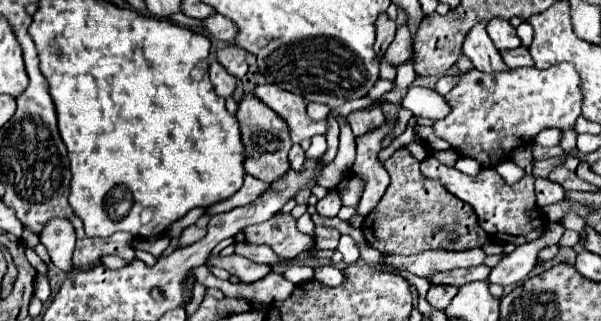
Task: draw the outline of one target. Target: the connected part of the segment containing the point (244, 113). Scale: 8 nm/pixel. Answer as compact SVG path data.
M247 91L243 95L243 99L239 101L237 121L241 125L243 145L245 145L247 153L251 155L245 161L245 171L249 175L261 179L261 181L267 181L267 183L273 183L275 179L283 177L289 171L287 153L291 149L291 139L289 139L287 123L275 111L271 111L267 105L263 105L263 101L259 101L251 91Z

